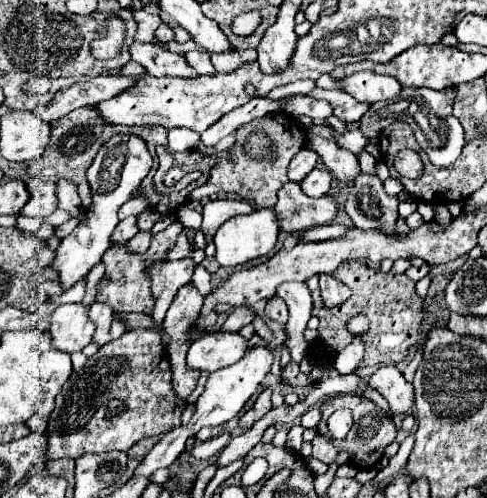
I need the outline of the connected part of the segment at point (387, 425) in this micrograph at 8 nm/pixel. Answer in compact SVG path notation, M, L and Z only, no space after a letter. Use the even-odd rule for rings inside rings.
M335 395L335 397L329 397L327 401L321 403L321 421L319 421L319 427L317 427L317 433L319 435L325 435L329 433L327 431L327 417L339 409L339 407L349 407L353 411L353 427L349 431L349 435L345 437L345 441L339 441L335 443L335 447L339 451L347 451L349 453L349 463L355 465L357 469L371 469L373 465L377 465L383 457L383 451L389 443L395 441L397 437L397 427L393 425L393 421L381 413L381 409L377 409L369 399L365 399L363 395Z

